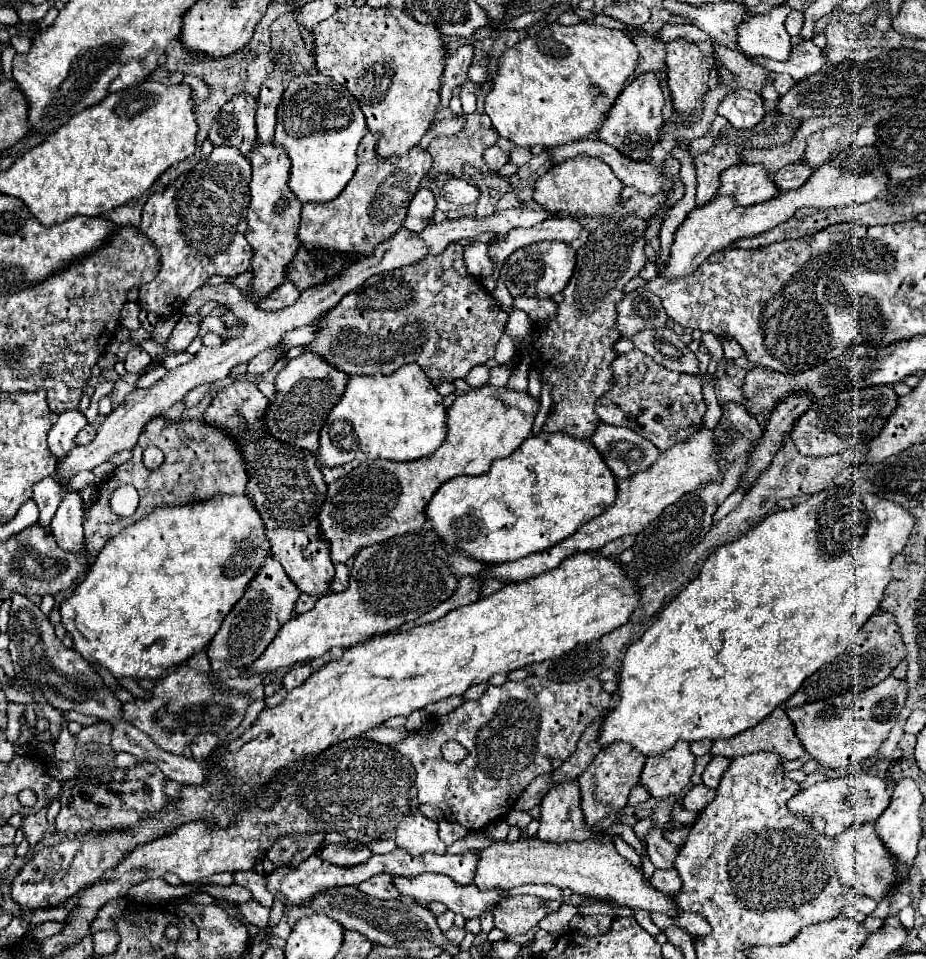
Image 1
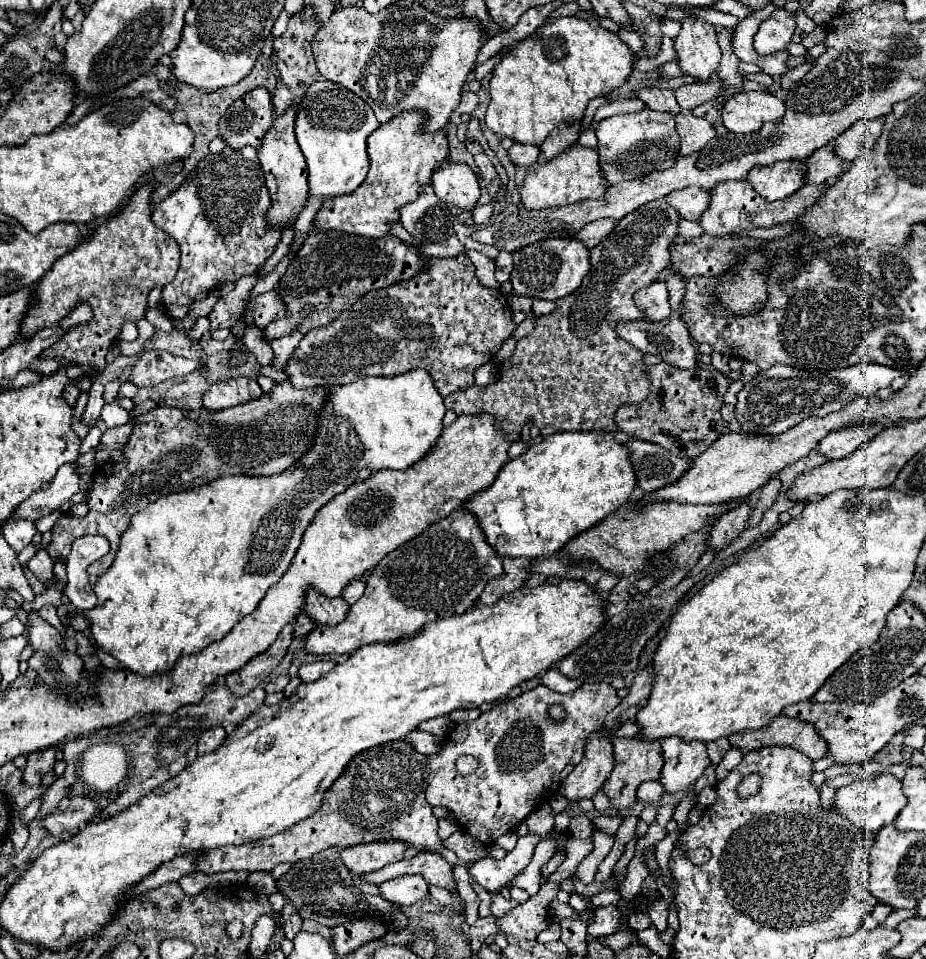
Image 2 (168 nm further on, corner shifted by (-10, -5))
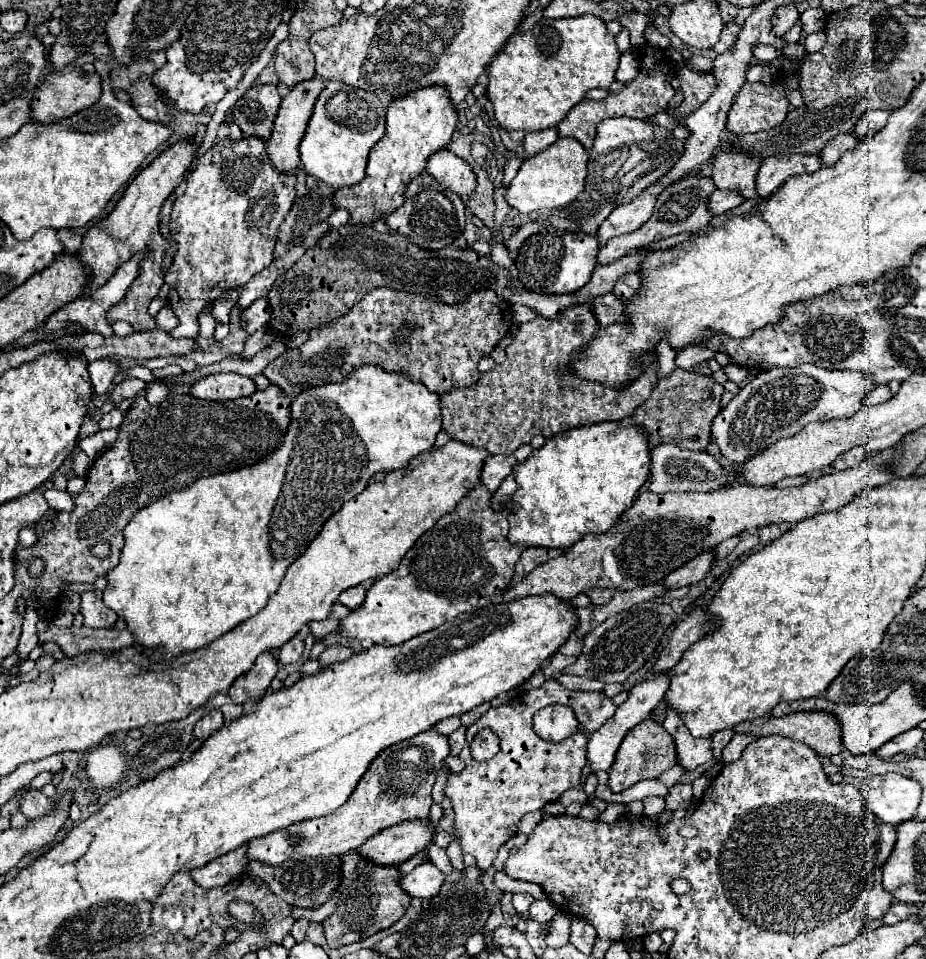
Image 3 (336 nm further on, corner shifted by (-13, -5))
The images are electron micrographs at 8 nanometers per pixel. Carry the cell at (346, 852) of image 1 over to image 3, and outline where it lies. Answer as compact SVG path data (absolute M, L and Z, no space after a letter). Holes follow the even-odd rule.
M398 824L366 840L356 852L376 866L400 866L414 854L426 850L432 844L434 826L428 824Z

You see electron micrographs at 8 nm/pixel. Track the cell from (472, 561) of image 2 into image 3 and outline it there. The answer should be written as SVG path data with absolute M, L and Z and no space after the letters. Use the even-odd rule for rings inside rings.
M478 484L458 504L454 512L442 516L432 530L424 532L416 540L416 544L406 552L406 556L400 560L400 566L370 586L364 604L352 610L350 616L340 620L338 634L350 640L360 640L366 646L368 644L396 646L418 634L438 628L448 620L454 620L462 612L474 612L478 608L486 608L498 590L506 590L514 576L514 564L524 548L512 546L506 540L508 534L506 516L510 510L494 512L490 508L490 496L492 494L488 492L488 488L484 484Z

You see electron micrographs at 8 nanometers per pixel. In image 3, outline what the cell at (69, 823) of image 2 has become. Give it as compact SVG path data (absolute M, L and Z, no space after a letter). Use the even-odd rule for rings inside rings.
M30 790L22 802L20 802L20 812L28 816L30 820L38 820L54 810L54 800L46 798L40 790Z

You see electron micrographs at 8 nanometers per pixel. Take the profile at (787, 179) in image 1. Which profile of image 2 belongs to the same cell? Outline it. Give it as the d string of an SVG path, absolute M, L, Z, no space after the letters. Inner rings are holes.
M827 144L825 148L819 148L813 152L807 160L807 182L809 184L825 184L831 178L837 178L843 174L843 160L833 152L833 148Z

